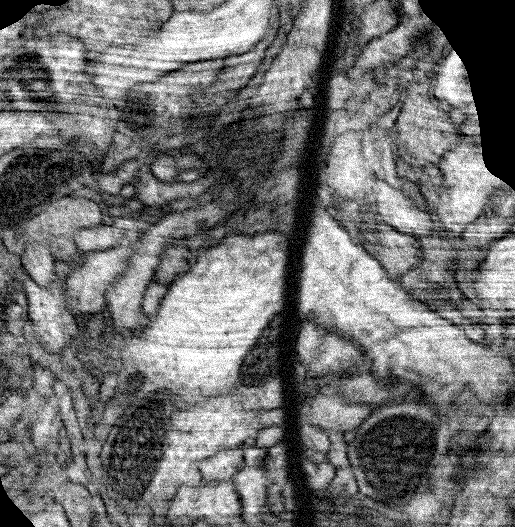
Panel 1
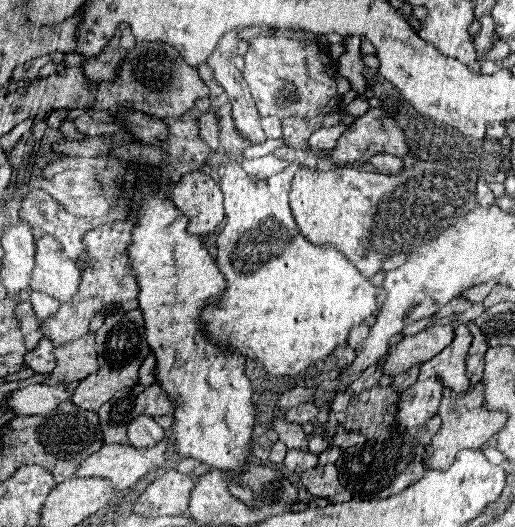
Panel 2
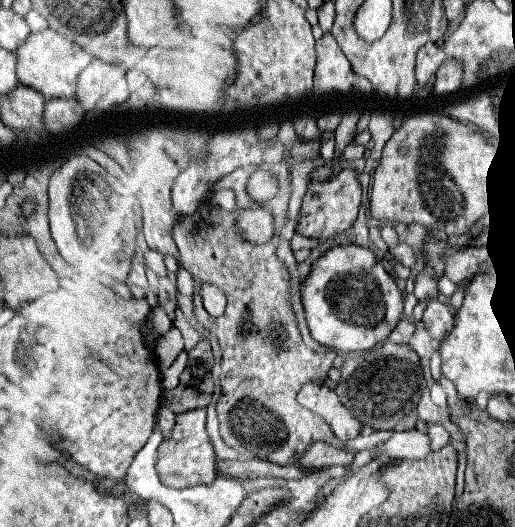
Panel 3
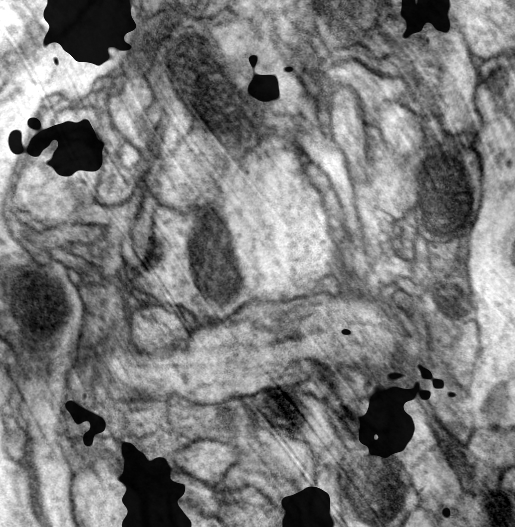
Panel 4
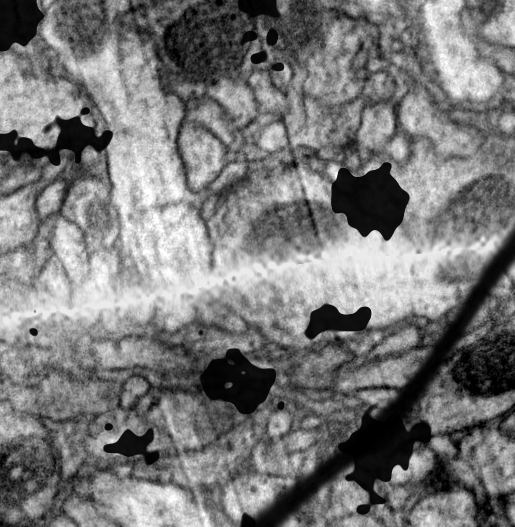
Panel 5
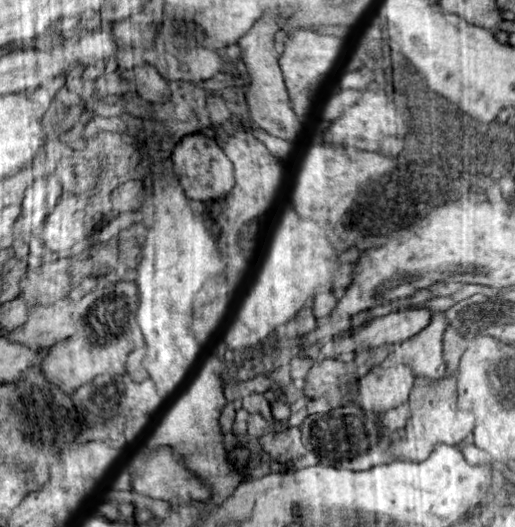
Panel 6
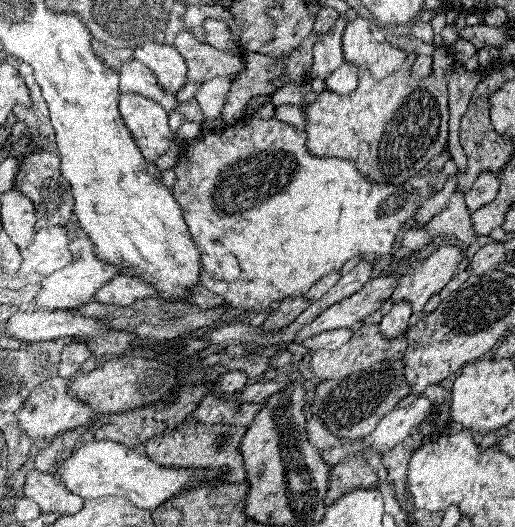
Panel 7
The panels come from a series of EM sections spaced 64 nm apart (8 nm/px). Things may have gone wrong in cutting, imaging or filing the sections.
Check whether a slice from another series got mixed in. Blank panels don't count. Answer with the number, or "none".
3

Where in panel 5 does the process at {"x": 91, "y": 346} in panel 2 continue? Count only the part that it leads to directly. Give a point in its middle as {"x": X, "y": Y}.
{"x": 101, "y": 287}

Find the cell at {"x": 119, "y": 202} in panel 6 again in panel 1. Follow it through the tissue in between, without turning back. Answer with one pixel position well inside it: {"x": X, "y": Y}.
{"x": 396, "y": 250}

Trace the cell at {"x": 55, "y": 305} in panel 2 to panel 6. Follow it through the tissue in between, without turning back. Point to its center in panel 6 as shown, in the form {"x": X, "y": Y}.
{"x": 38, "y": 248}

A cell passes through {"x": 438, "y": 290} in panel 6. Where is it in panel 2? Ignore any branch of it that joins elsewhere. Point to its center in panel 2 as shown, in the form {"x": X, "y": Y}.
{"x": 477, "y": 294}

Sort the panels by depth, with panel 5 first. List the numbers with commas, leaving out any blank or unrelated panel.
5, 7, 1, 4, 2, 6

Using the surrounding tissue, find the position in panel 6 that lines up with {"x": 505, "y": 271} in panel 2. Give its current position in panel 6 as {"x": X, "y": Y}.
{"x": 488, "y": 264}

